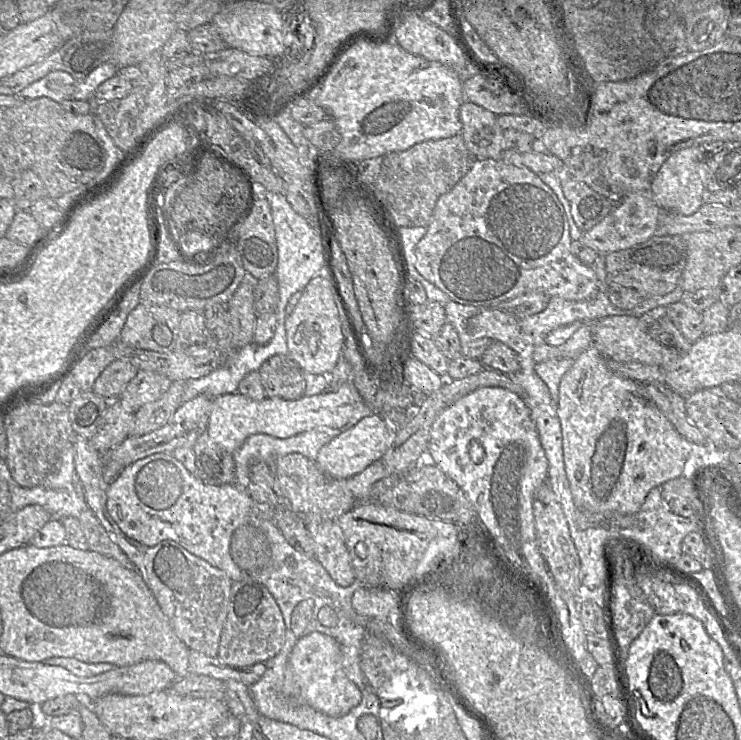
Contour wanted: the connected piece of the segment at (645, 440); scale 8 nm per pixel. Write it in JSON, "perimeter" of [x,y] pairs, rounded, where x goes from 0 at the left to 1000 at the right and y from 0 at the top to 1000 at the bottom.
{"perimeter":[[[800,466],[785,476],[775,486],[775,491],[767,501],[760,507],[754,518],[754,535],[750,554],[757,573],[762,635],[769,651],[769,662],[776,682],[784,691],[833,692],[841,696],[857,695],[864,689],[874,666],[883,658],[891,658],[903,649],[922,643],[927,635],[927,622],[930,620],[935,601],[938,600],[934,600],[914,584],[907,572],[884,547],[877,534],[864,518],[826,501],[821,493],[821,485]]]}

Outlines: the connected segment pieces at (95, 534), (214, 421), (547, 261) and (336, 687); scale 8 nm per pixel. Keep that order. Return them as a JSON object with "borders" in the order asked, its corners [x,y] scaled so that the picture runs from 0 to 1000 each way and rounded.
{"borders":[[[[121,686],[115,689],[104,703],[109,707],[115,724],[115,738],[108,743],[131,746],[159,758],[174,770],[184,772],[181,764],[161,738],[151,731]]],[[[471,518],[456,519],[455,526],[440,527],[422,535],[409,535],[399,541],[378,538],[341,541],[320,530],[301,532],[287,538],[278,585],[301,608],[313,614],[343,586],[389,592],[433,576],[459,578],[476,561],[480,541],[474,524],[476,520]]],[[[644,215],[621,245],[591,269],[575,316],[560,335],[559,359],[575,378],[596,392],[607,404],[629,412],[671,414],[677,408],[719,393],[734,395],[742,401],[757,401],[772,407],[792,405],[810,392],[810,382],[800,361],[785,355],[771,341],[771,328],[768,301],[760,277],[748,258],[731,245],[729,236],[713,227],[699,226],[675,215]]],[[[430,854],[408,861],[395,874],[385,903],[382,941],[449,969],[467,966],[489,946],[487,932],[464,908],[459,872]]]]}

